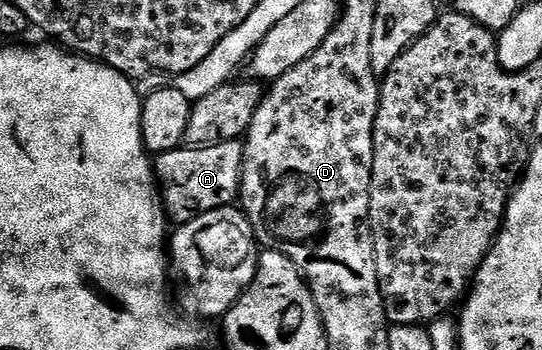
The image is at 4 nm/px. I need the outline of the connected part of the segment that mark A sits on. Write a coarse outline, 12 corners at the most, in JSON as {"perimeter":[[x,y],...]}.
{"perimeter":[[244,143],[155,155],[165,215],[189,222],[239,199]]}

